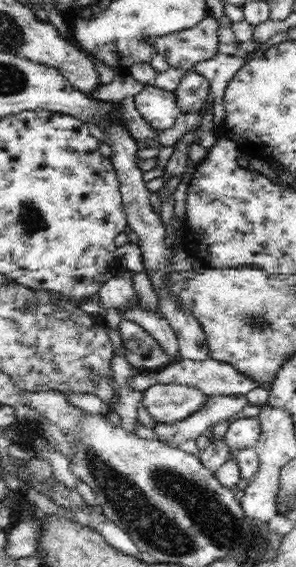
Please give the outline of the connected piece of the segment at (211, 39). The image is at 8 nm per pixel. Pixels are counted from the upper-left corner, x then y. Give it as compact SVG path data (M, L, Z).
M207 16L199 25L157 38L156 49L169 67L193 70L197 63L214 59L220 52L220 27L217 19Z

